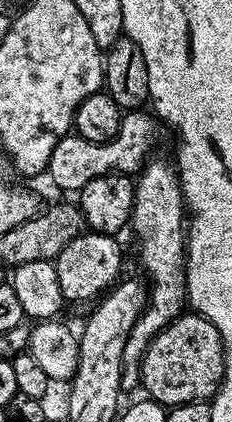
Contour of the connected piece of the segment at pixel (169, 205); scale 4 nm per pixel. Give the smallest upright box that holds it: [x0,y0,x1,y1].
[121,161,187,389]

